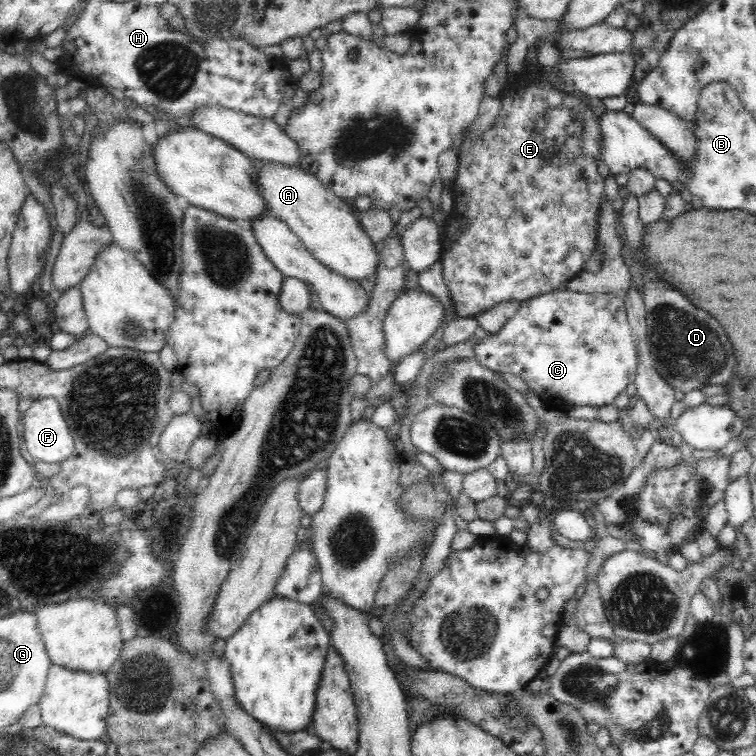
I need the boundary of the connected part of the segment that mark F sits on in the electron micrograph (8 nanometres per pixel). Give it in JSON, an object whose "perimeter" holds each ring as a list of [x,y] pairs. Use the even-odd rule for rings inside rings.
{"perimeter":[[[55,398],[33,401],[22,417],[20,432],[33,460],[64,462],[74,450],[74,438]]]}

